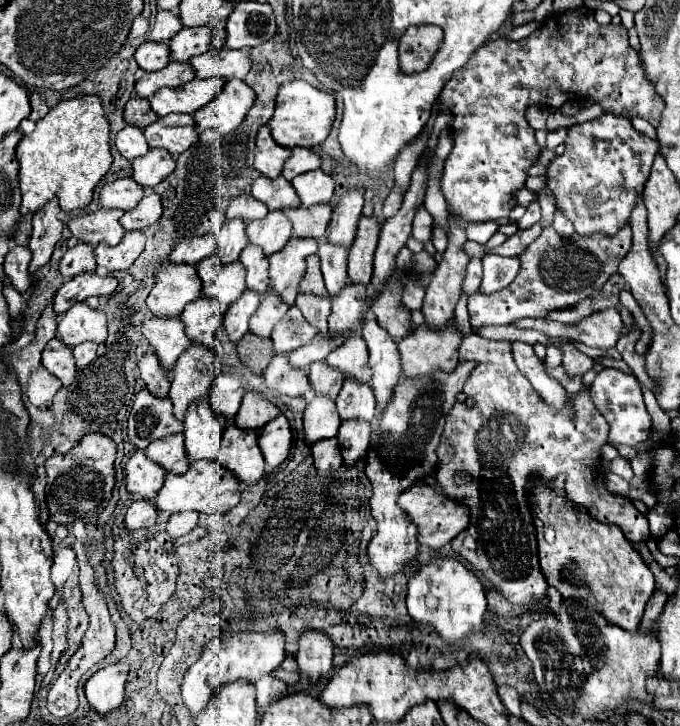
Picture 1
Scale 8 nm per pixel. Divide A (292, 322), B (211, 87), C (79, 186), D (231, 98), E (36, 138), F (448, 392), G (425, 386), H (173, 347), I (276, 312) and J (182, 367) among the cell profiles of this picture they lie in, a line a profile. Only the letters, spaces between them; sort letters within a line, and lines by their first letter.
A
B
C E
D
F G
H
I
J

